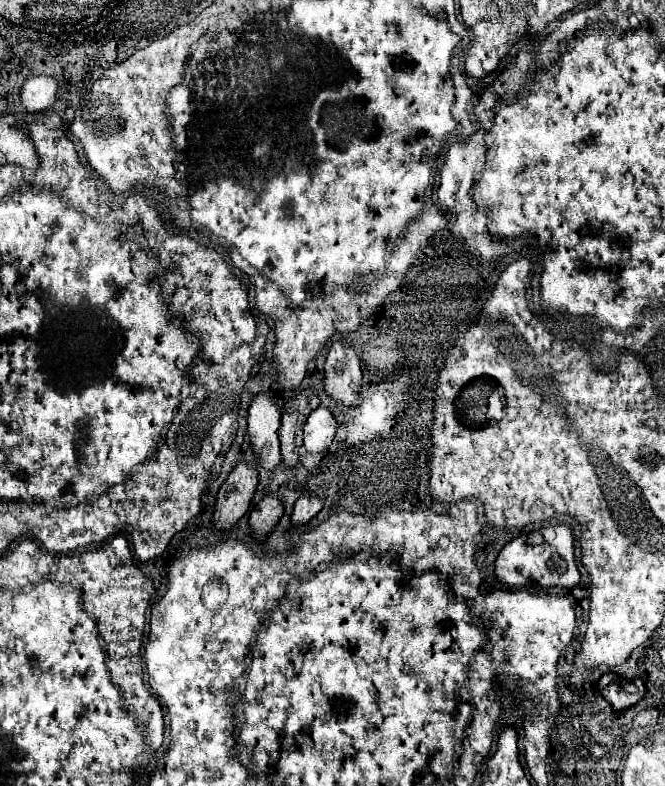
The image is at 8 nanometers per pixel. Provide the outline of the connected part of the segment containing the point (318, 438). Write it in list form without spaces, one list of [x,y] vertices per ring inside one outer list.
[[[319,406],[315,408],[307,422],[305,422],[305,428],[303,428],[303,446],[309,454],[317,454],[317,452],[323,452],[331,442],[333,442],[333,436],[335,436],[335,430],[337,430],[337,422],[333,418],[333,414],[325,408],[325,406]]]

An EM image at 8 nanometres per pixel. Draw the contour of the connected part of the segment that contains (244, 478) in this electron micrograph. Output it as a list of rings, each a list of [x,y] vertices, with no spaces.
[[[241,462],[225,480],[217,494],[215,510],[211,516],[211,522],[217,530],[229,530],[233,528],[239,518],[247,512],[249,502],[253,498],[253,492],[257,488],[257,472],[249,468],[245,462]]]

